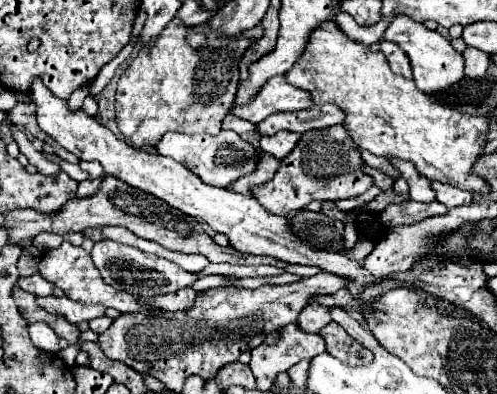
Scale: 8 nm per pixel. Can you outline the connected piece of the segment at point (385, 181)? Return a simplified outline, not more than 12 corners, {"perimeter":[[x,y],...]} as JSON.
{"perimeter":[[368,165],[364,169],[368,175],[374,177],[382,191],[388,191],[394,183],[392,177],[370,169]]}

